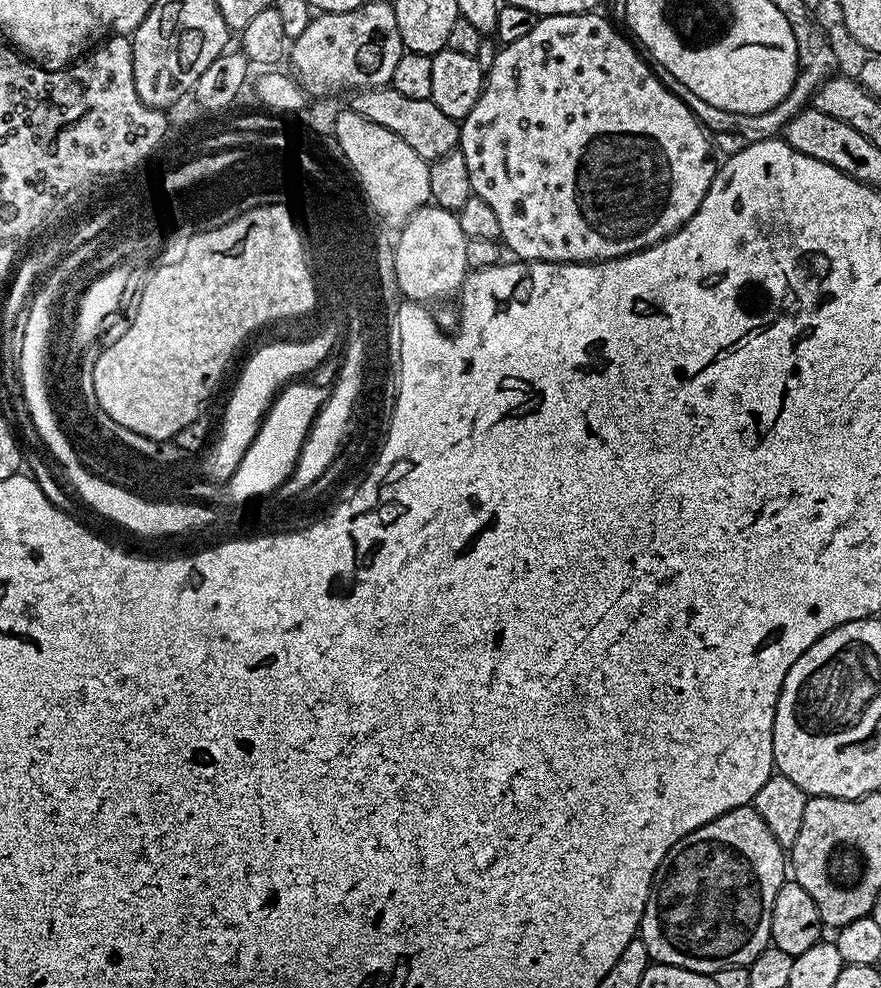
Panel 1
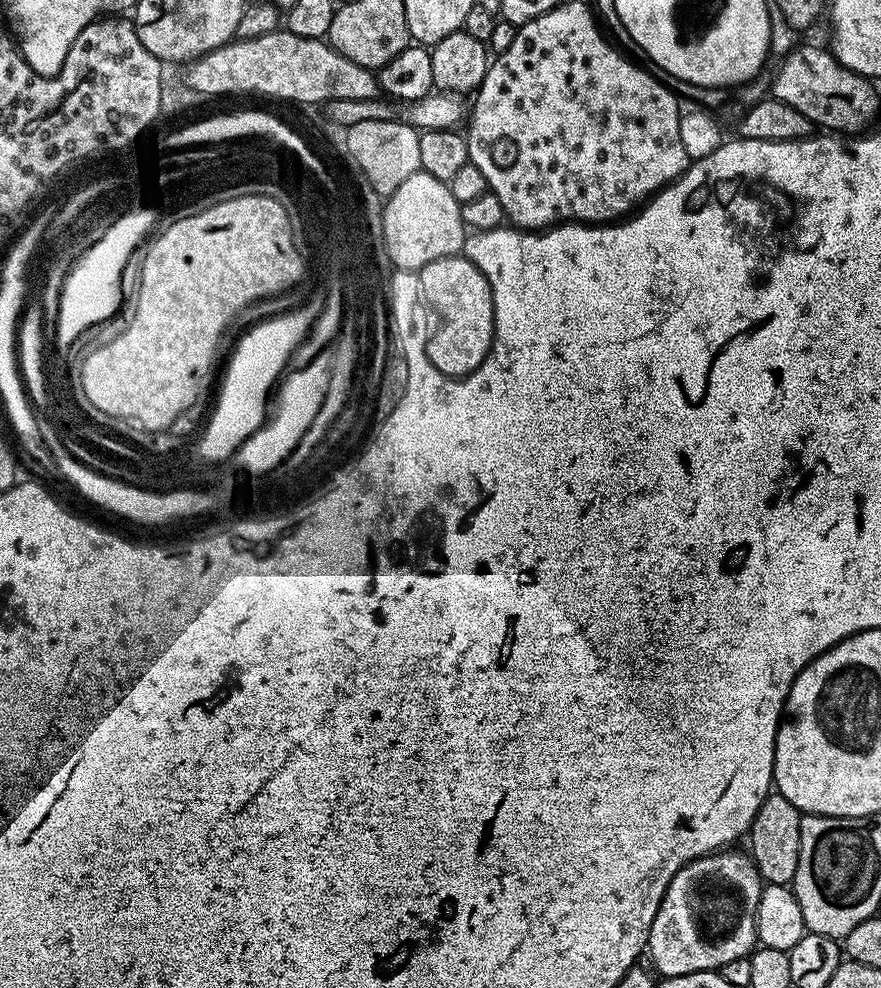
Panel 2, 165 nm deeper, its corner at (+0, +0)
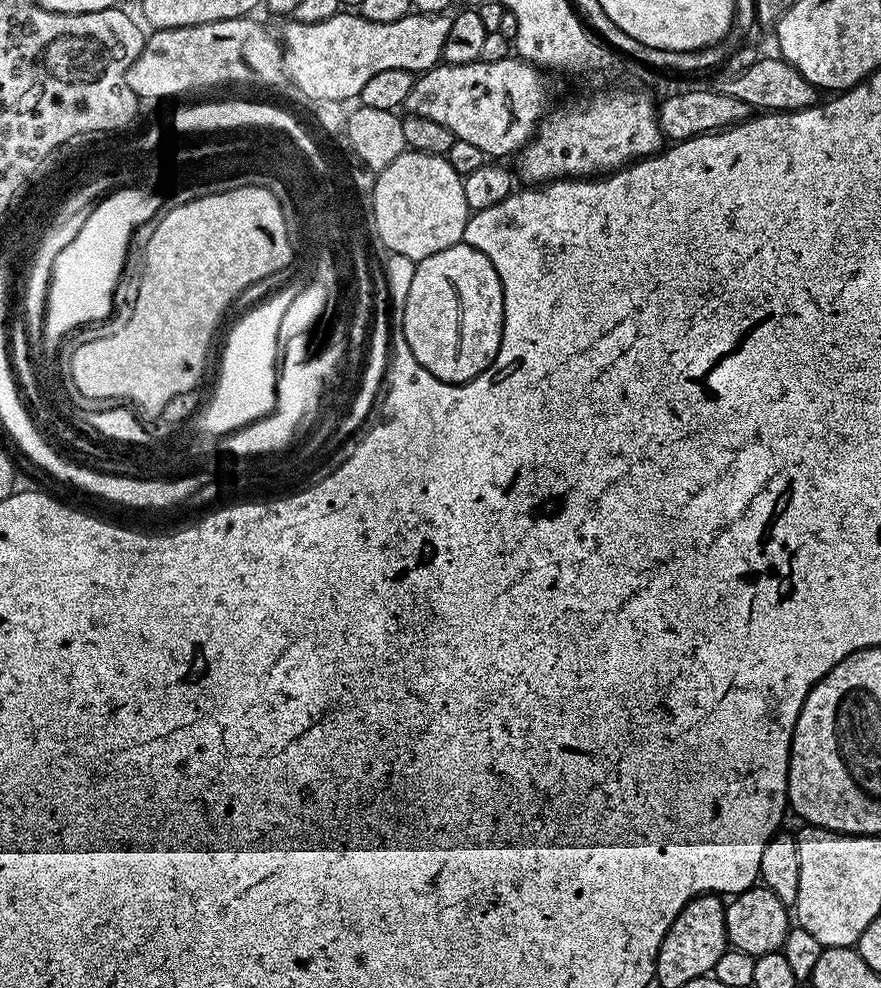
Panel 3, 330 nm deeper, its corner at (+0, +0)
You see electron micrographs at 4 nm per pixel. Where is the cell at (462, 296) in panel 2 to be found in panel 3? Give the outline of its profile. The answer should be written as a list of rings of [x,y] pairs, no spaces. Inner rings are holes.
[[[463,242],[440,250],[424,261],[432,267],[444,268],[451,280],[455,281],[466,305],[466,331],[463,332],[463,347],[455,359],[452,356],[448,359],[444,359],[444,356],[426,358],[421,364],[440,381],[447,384],[465,384],[466,381],[472,381],[478,374],[485,372],[501,349],[504,333],[504,291],[501,279],[498,278],[498,272],[486,254]]]

